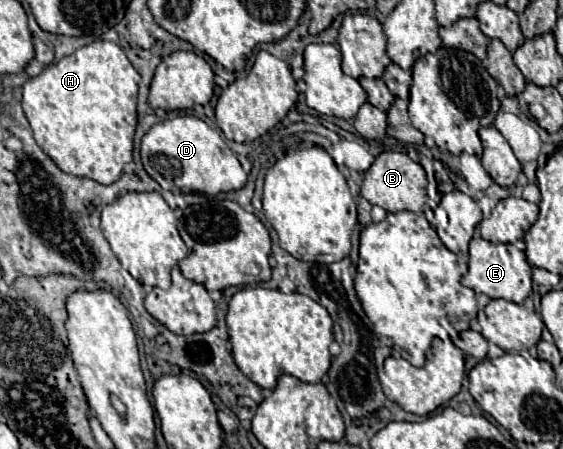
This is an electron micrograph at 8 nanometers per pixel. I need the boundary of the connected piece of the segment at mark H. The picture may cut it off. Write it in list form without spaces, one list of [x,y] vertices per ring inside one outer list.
[[[96,41],[48,65],[38,77],[28,79],[22,87],[22,109],[30,121],[36,143],[64,173],[112,185],[120,179],[124,165],[132,161],[138,83],[140,75],[122,49],[112,41]]]

